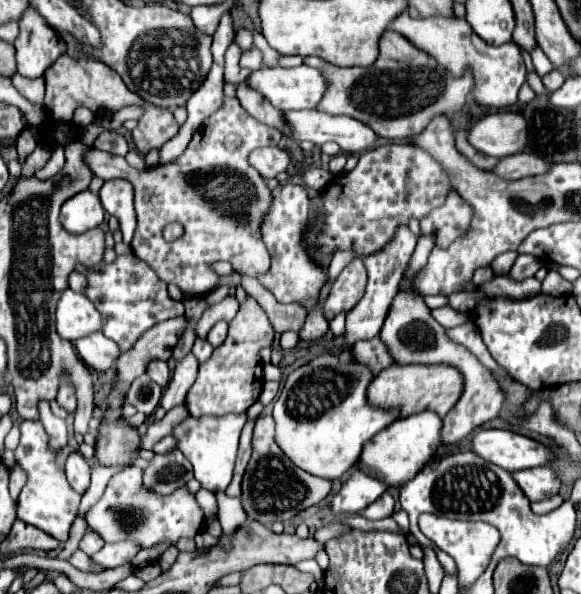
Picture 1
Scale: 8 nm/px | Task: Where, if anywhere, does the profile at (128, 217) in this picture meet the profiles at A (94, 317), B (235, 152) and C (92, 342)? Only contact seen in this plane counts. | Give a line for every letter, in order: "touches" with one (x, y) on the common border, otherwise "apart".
A: apart
B: touches (134, 201)
C: apart

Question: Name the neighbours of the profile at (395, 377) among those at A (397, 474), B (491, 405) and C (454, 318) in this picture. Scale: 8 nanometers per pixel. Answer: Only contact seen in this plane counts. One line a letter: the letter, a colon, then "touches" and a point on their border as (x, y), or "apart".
A: touches (420, 412)
B: touches (440, 364)
C: apart

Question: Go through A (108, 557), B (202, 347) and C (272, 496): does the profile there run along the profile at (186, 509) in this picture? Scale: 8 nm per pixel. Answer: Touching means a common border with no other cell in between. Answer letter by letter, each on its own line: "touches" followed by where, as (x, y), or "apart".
A: touches (125, 540)
B: apart
C: apart

